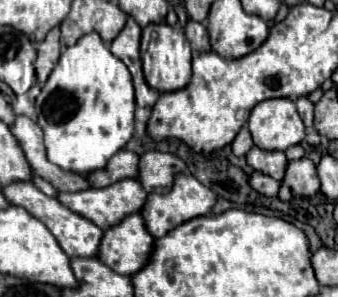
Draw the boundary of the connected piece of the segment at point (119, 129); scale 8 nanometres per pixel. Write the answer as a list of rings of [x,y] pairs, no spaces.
[[[97,32],[85,34],[75,46],[61,54],[49,80],[35,100],[39,126],[45,132],[47,158],[63,170],[91,174],[107,166],[107,160],[119,152],[133,136],[135,96],[131,72],[109,52]]]

